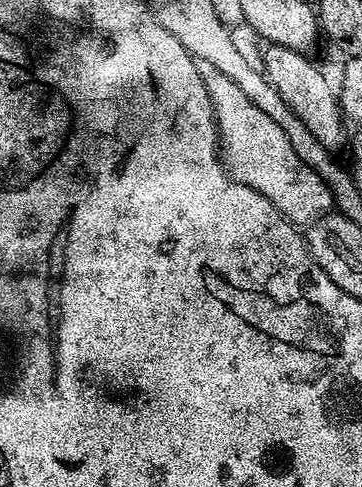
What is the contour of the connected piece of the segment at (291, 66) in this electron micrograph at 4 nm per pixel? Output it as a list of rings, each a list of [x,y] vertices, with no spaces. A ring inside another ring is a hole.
[[[268,44],[265,47],[262,69],[270,84],[276,86],[278,96],[282,96],[290,112],[294,112],[294,116],[298,116],[298,120],[302,120],[302,124],[310,128],[318,144],[322,144],[329,152],[336,152],[336,149],[346,142],[346,119],[340,109],[340,99],[333,83],[332,86],[328,83],[327,76],[308,59],[307,53],[291,50],[279,44]]]

